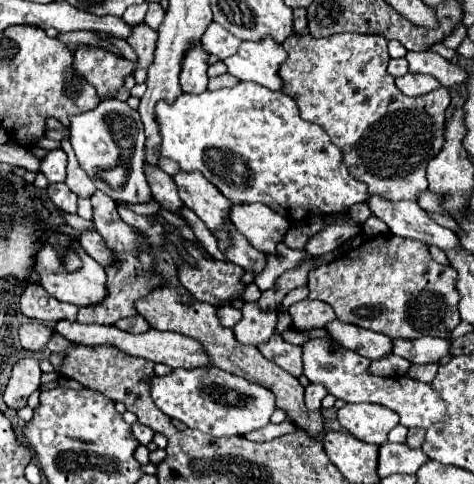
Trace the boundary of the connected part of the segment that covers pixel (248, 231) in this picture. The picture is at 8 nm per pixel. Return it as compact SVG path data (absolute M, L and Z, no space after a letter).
M249 203L233 205L231 221L255 249L259 249L265 255L279 257L277 245L283 241L285 231L289 229L289 221L285 217L277 215L261 203Z

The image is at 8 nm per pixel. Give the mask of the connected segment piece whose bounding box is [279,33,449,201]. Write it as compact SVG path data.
M339 33L325 39L315 39L311 35L295 35L283 43L283 49L289 53L287 61L279 69L279 75L285 81L283 91L297 101L301 109L301 119L317 123L325 129L333 145L343 151L343 161L349 171L357 179L367 183L369 195L381 195L391 201L415 201L417 195L427 187L427 163L441 151L445 141L443 129L445 109L449 107L449 91L441 87L421 97L403 95L395 87L393 77L387 73L387 63L391 57L387 53L387 39L381 35Z

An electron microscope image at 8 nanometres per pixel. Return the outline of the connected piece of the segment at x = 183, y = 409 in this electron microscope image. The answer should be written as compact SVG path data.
M203 367L193 371L175 369L165 377L155 375L151 379L151 397L155 405L171 419L179 419L191 429L199 429L217 437L245 435L253 429L265 427L275 409L275 395L271 391L217 367Z

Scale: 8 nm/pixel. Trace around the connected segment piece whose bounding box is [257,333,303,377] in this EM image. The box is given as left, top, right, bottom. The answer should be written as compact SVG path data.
M273 335L267 343L257 347L261 351L261 355L269 361L273 361L275 365L279 365L281 369L285 369L287 373L291 373L293 377L301 377L303 375L303 361L301 361L301 347L287 343L281 335Z

